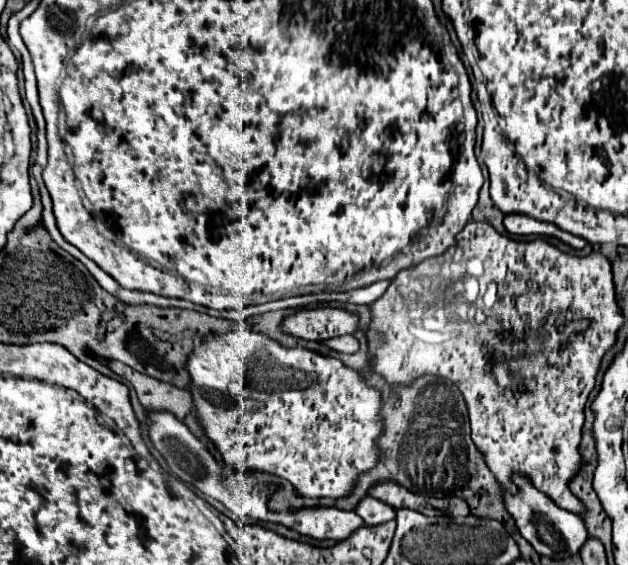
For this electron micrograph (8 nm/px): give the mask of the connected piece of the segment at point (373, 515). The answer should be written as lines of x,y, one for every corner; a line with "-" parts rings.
366,496
366,498
362,498
360,502
358,502
358,506
356,506
356,510
354,510
362,520
364,520
364,524
366,526
376,526
376,524
384,524
384,522
388,522
388,520
392,520
396,514
396,510
392,508
392,506
388,506
388,504
384,504
384,502
380,502
380,500
376,500
376,498
372,498
372,496

